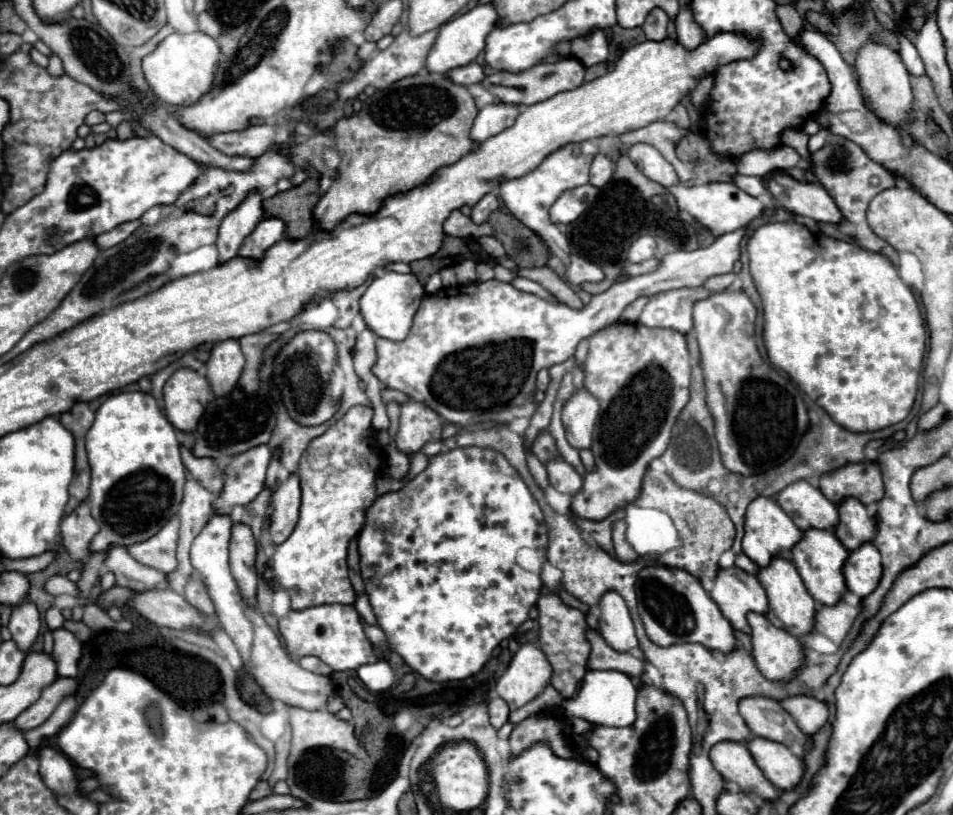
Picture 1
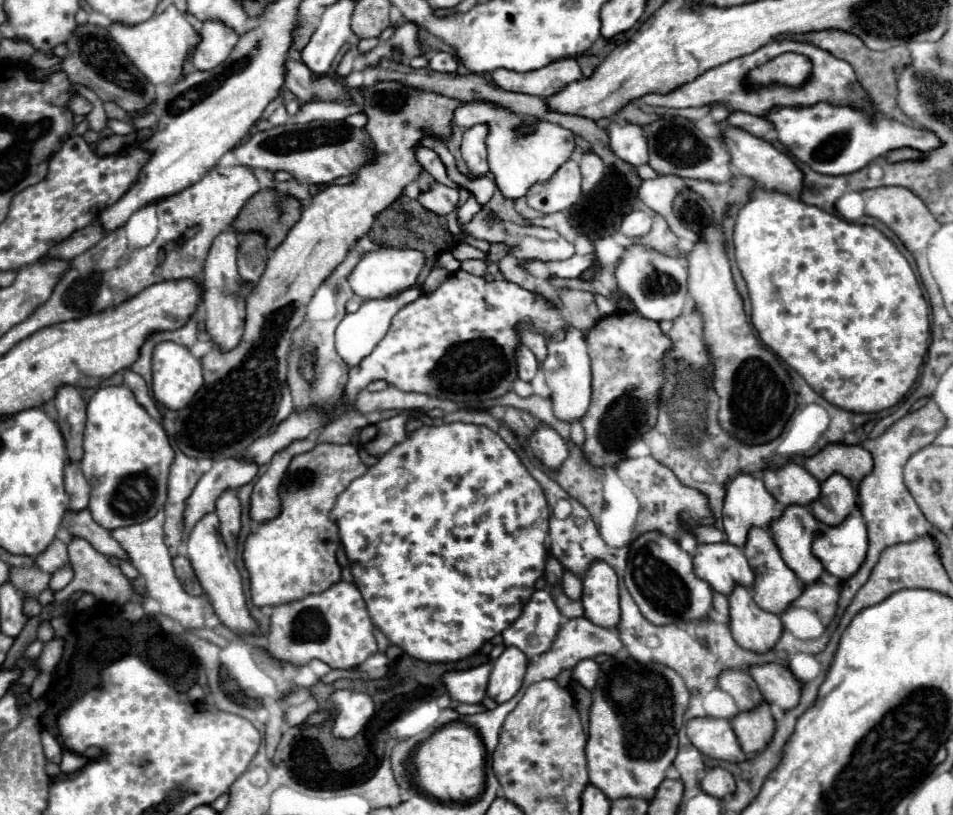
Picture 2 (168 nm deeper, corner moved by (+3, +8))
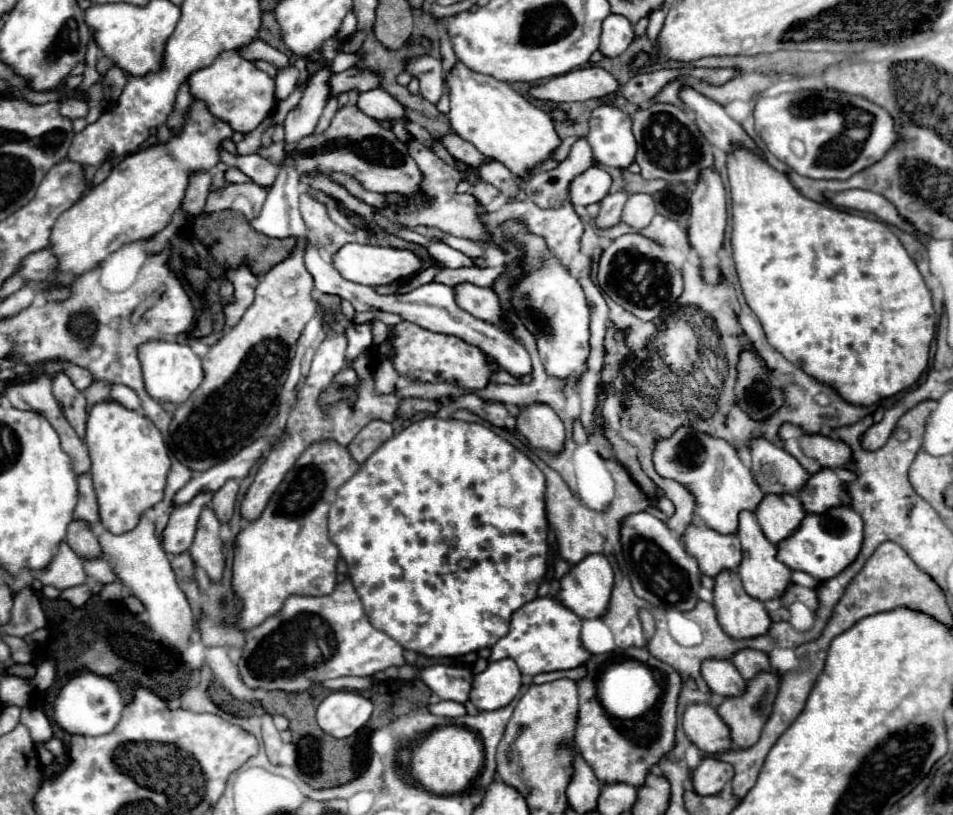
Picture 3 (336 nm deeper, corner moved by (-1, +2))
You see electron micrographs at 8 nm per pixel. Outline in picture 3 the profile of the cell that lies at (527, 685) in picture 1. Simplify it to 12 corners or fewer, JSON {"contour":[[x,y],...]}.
{"contour":[[514,659],[474,677],[470,701],[480,711],[506,707],[522,687]]}

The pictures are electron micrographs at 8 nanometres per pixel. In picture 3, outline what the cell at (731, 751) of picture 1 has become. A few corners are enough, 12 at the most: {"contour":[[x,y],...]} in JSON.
{"contour":[[712,705],[684,711],[686,737],[704,753],[728,753],[730,729]]}

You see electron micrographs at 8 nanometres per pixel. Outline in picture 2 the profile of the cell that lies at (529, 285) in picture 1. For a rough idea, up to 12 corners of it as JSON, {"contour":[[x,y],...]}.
{"contour":[[468,259],[460,265],[464,271],[484,277],[496,275],[498,267],[480,259]]}

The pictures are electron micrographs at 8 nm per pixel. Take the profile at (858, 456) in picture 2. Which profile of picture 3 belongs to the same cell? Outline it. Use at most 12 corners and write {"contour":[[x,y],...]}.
{"contour":[[782,425],[784,449],[808,473],[846,467],[852,449]]}

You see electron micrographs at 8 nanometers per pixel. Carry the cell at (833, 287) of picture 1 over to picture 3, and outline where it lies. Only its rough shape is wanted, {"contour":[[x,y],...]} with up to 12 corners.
{"contour":[[728,155],[768,343],[850,405],[910,389],[936,313],[882,221]]}

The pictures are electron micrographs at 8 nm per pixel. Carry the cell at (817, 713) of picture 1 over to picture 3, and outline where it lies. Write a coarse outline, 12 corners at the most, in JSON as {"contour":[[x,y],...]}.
{"contour":[[738,651],[734,667],[746,681],[776,673],[766,653]]}

